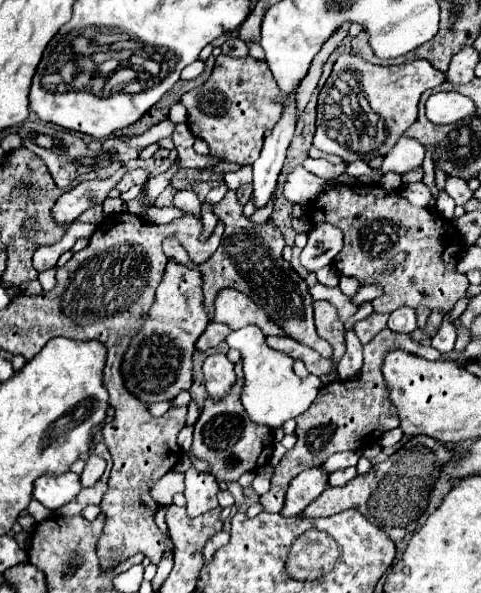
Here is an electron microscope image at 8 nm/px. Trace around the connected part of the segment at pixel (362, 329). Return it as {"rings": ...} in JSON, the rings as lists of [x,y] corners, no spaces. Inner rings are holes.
{"rings":[[[374,314],[366,320],[360,320],[354,324],[354,330],[360,338],[362,344],[368,344],[380,330],[386,328],[386,320],[388,320],[388,314]]]}

